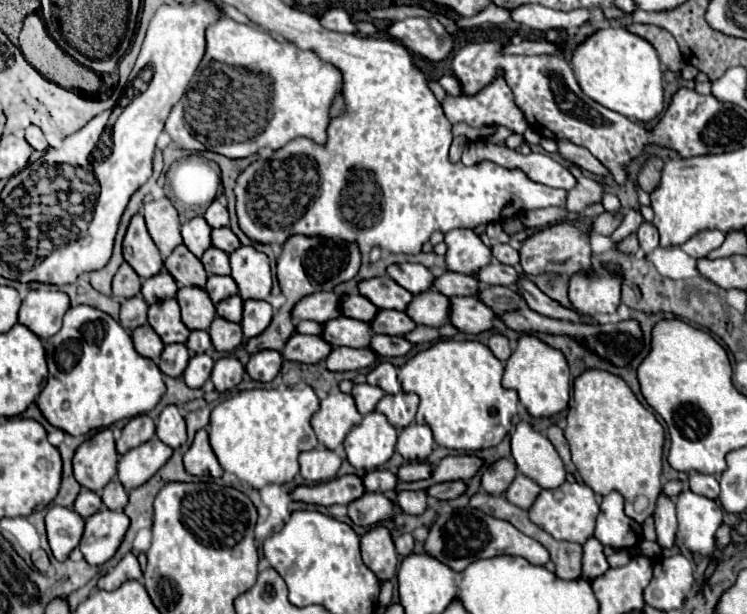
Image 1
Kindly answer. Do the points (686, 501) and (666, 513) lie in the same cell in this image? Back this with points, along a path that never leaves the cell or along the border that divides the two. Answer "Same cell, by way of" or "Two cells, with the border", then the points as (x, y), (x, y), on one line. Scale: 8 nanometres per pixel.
Two cells, with the border (674, 500), (678, 522), (678, 530), (676, 535), (677, 544)

